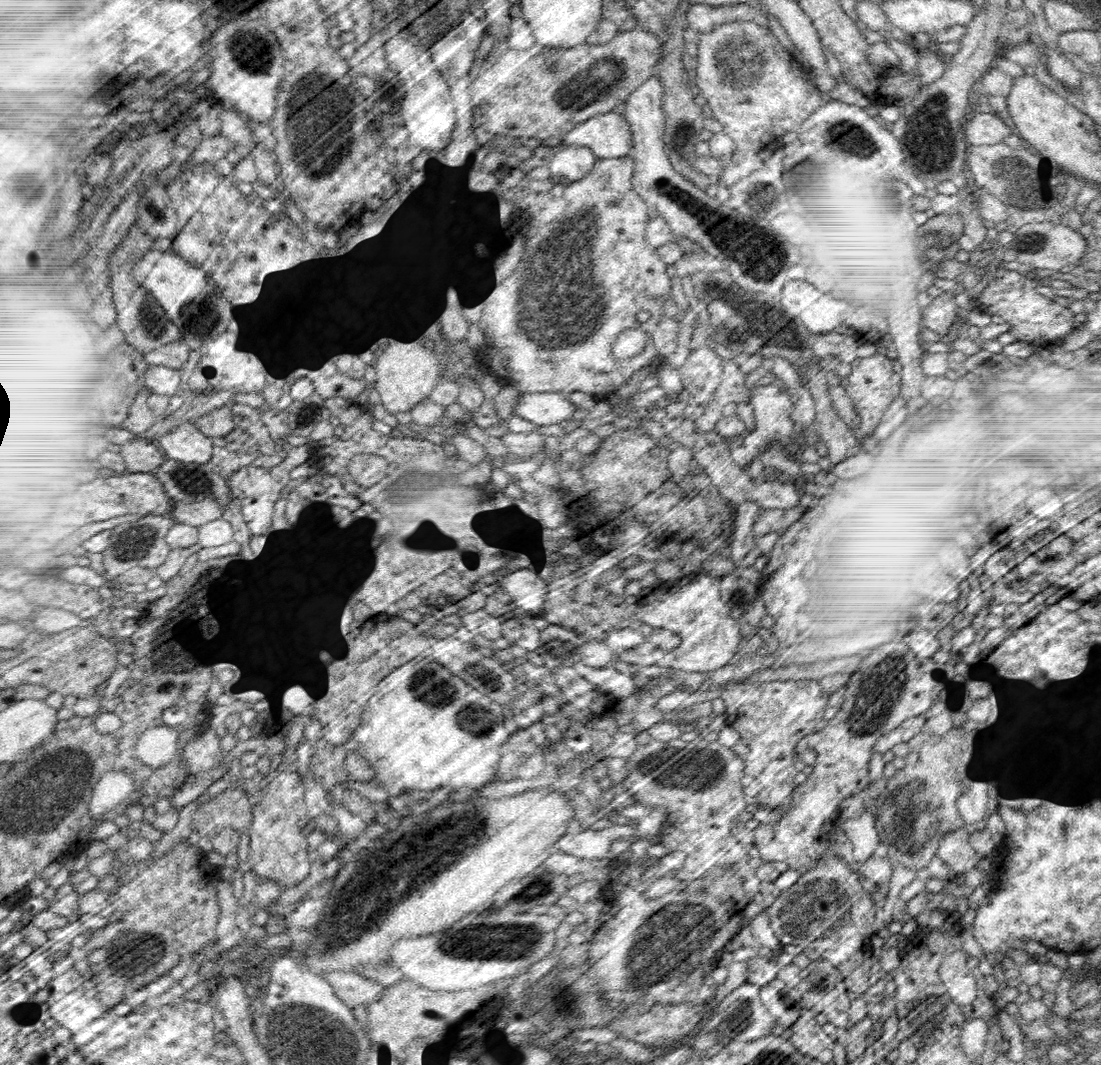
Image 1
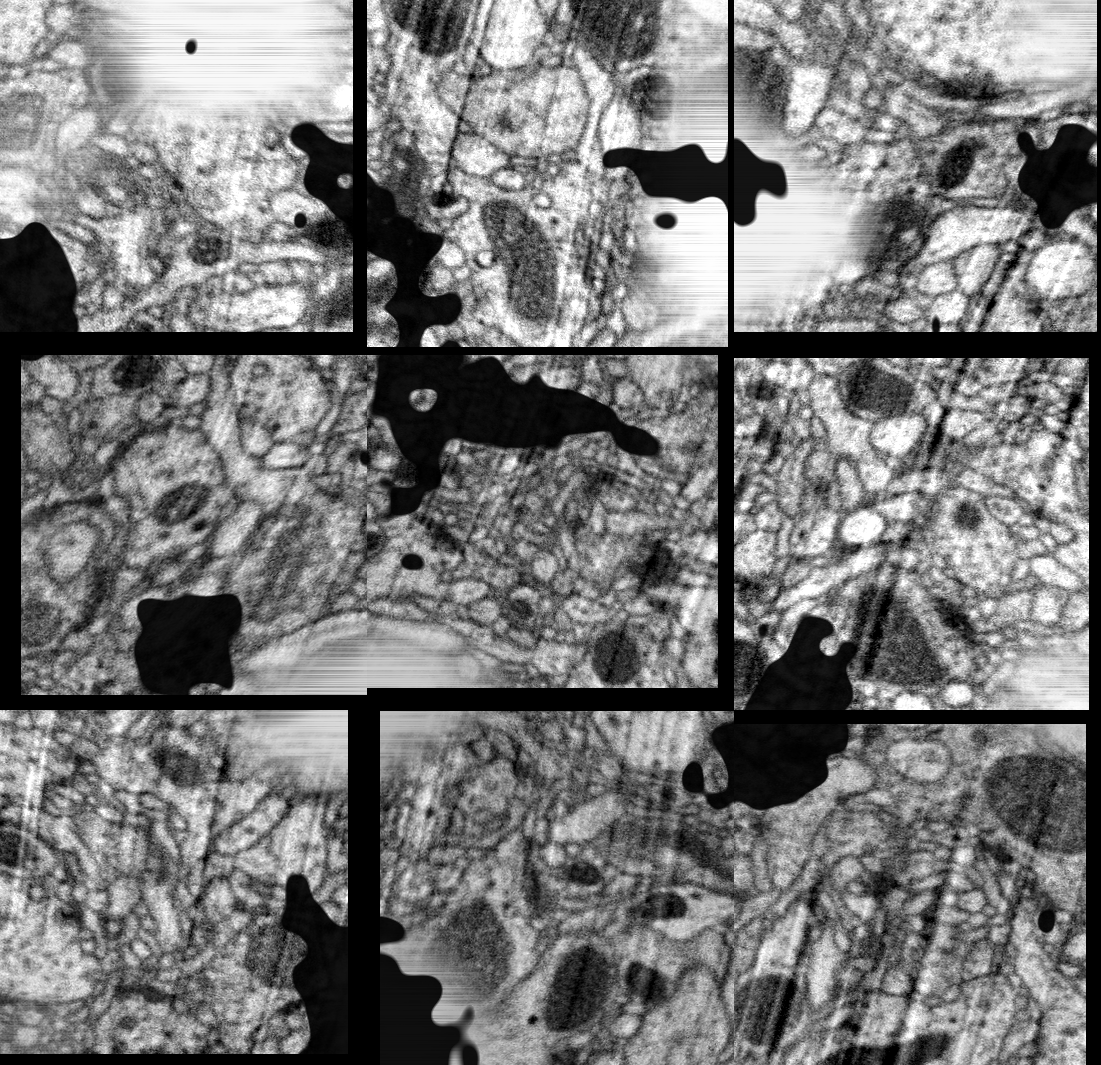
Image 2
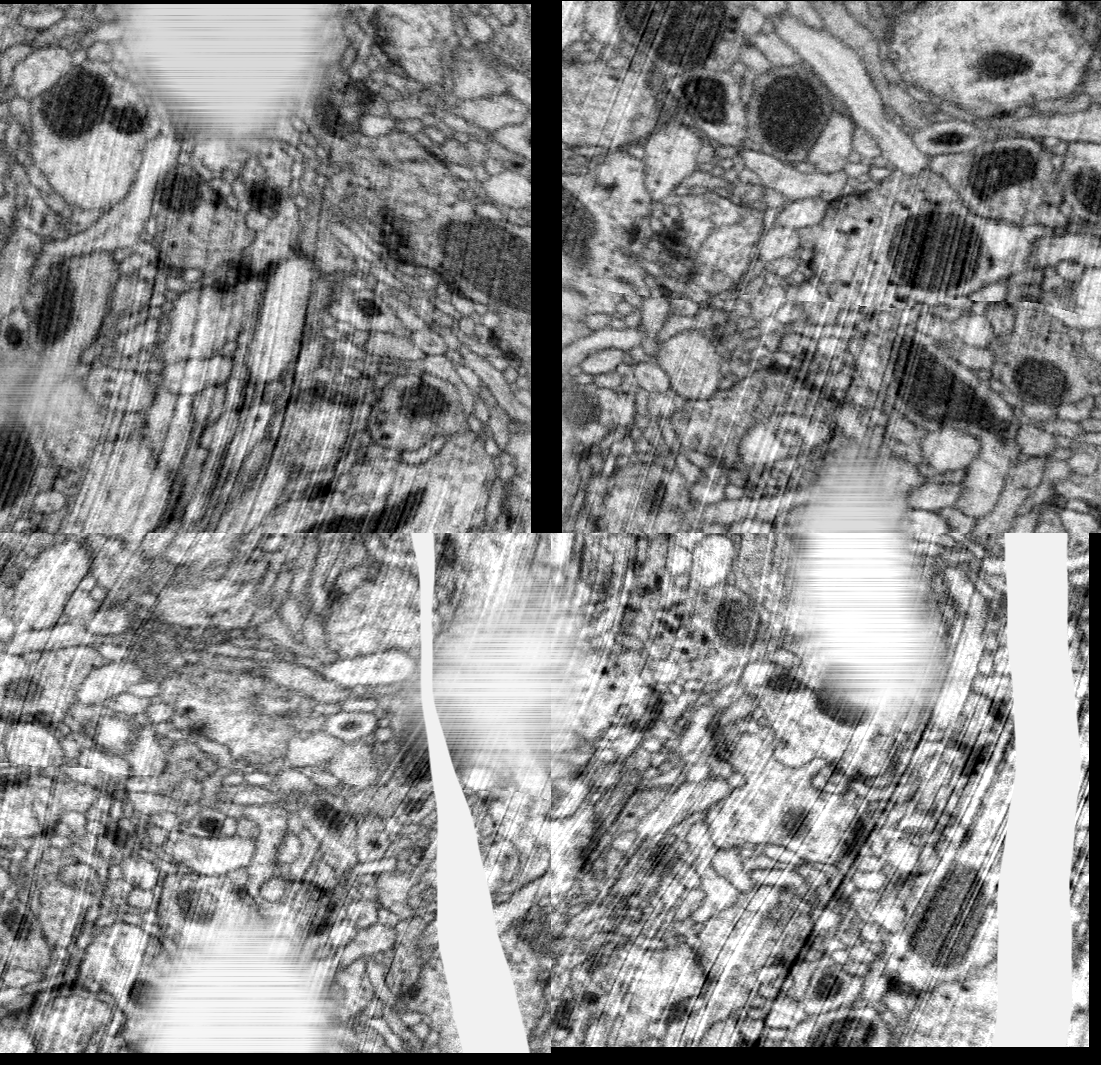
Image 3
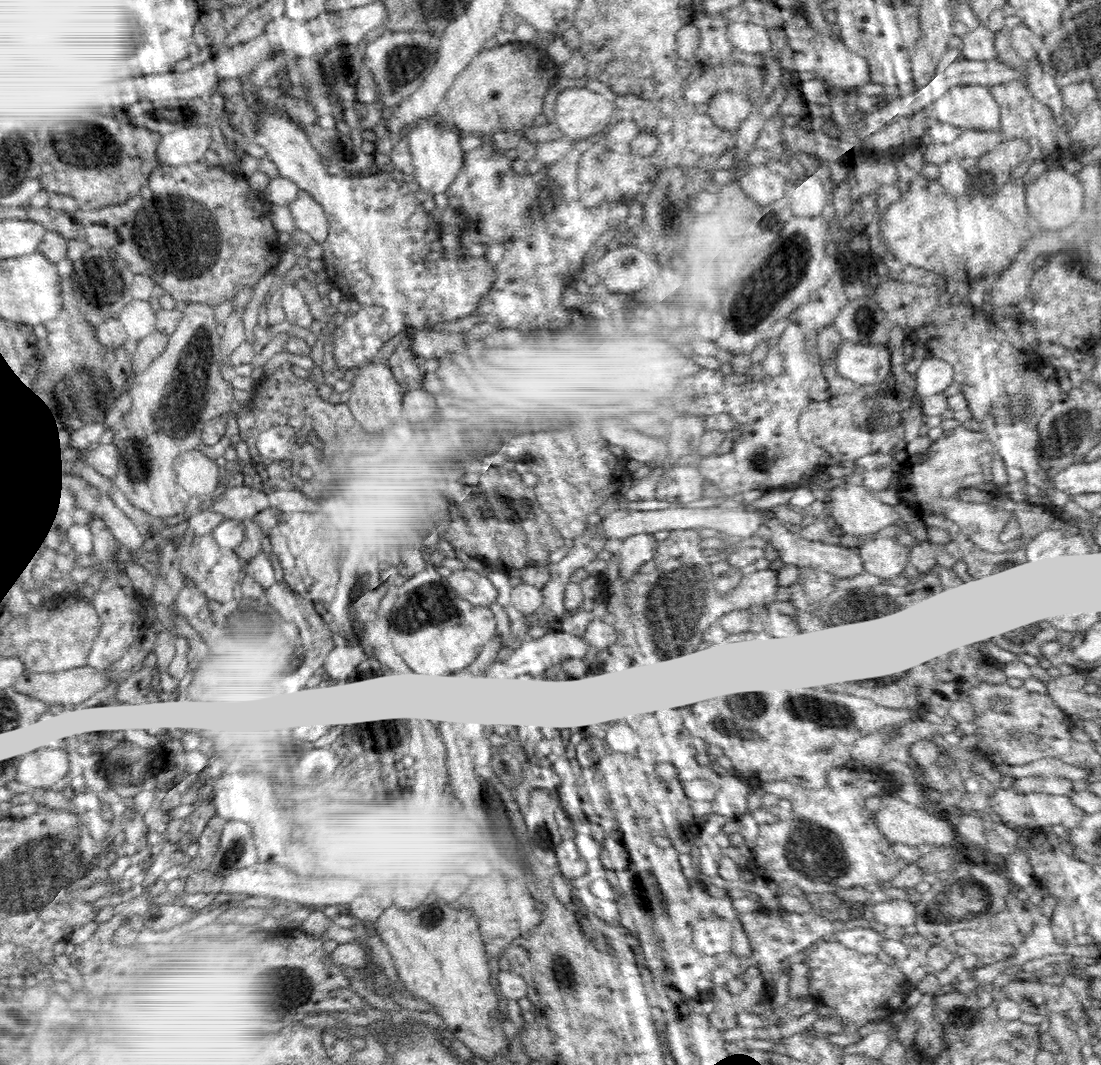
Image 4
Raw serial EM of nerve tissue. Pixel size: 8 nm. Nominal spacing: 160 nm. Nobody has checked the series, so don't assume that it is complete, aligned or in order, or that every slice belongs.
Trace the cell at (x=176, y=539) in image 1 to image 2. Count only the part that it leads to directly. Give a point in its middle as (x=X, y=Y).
(x=908, y=507)

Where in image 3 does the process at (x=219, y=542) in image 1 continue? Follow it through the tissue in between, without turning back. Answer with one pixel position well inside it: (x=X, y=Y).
(x=921, y=527)

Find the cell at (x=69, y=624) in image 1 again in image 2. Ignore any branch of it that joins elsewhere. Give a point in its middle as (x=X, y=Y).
(x=1048, y=603)

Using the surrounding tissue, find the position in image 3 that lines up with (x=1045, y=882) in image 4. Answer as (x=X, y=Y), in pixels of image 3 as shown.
(x=586, y=831)

